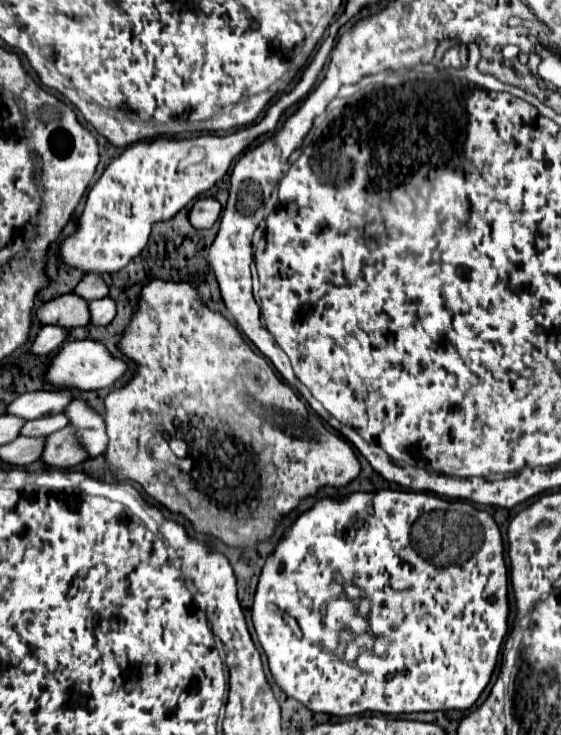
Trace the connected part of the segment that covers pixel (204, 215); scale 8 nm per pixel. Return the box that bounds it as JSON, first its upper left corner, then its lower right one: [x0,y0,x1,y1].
[189,198,221,230]

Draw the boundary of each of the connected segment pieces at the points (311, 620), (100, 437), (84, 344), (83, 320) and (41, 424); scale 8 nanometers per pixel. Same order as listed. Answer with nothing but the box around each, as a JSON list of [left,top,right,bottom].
[[253,490,509,716],[63,400,107,458],[43,340,127,392],[37,294,87,328],[19,414,67,438]]

